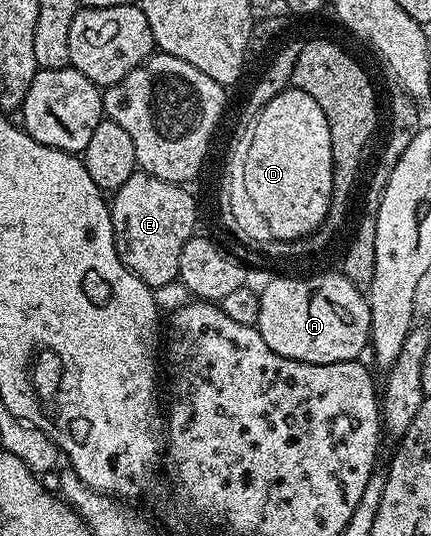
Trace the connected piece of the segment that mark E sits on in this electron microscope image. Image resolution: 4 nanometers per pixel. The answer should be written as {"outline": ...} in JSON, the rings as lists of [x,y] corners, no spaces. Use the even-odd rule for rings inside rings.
{"outline":[[[138,170],[112,193],[113,237],[119,258],[151,289],[160,290],[178,279],[179,254],[198,231],[197,200],[189,190]]]}

